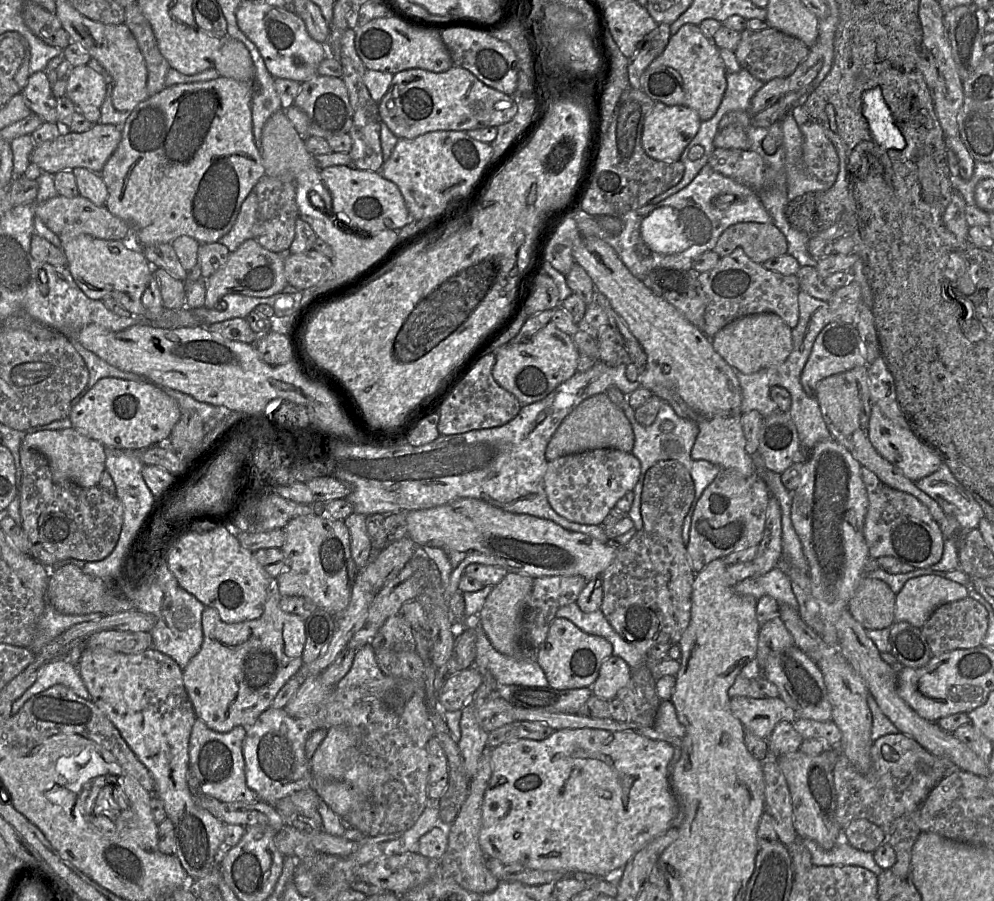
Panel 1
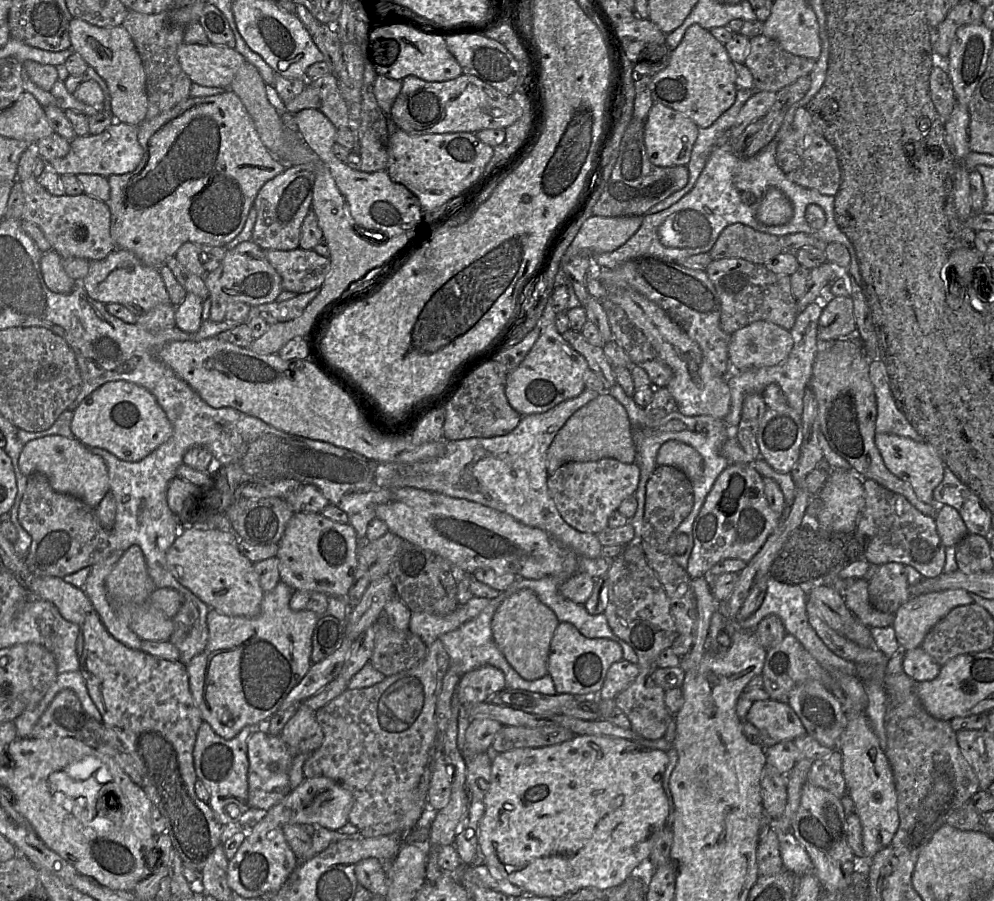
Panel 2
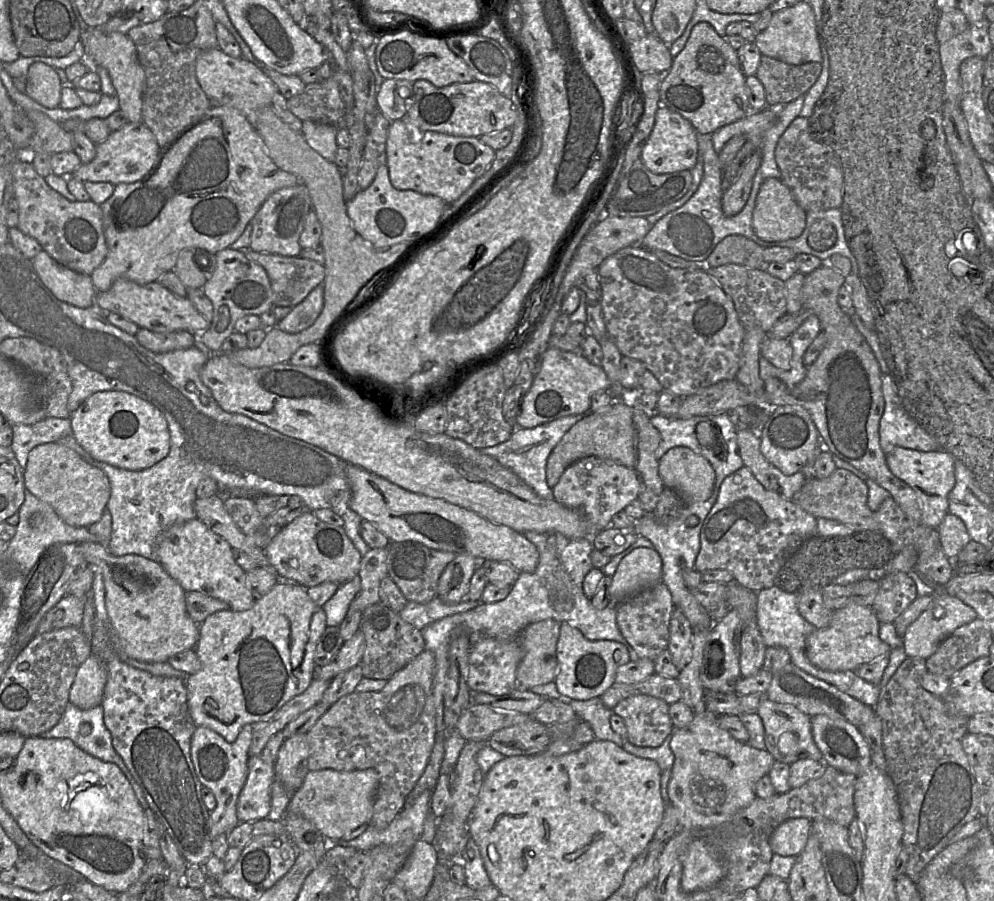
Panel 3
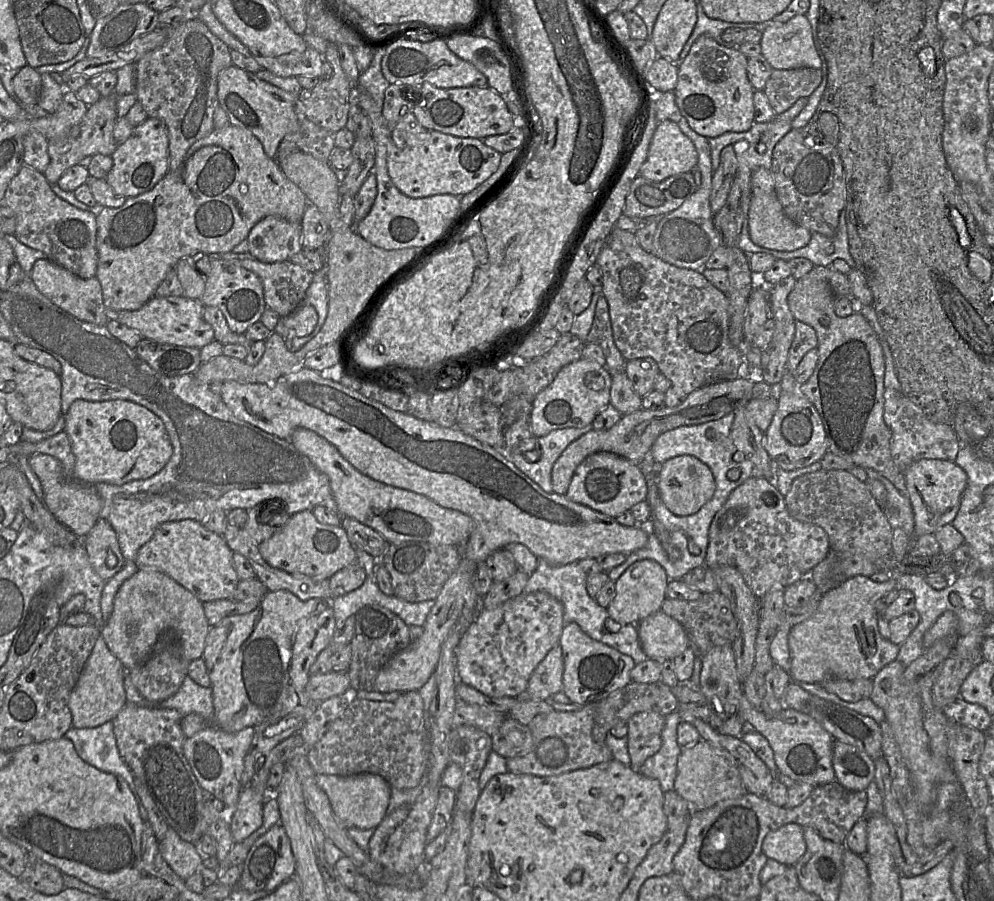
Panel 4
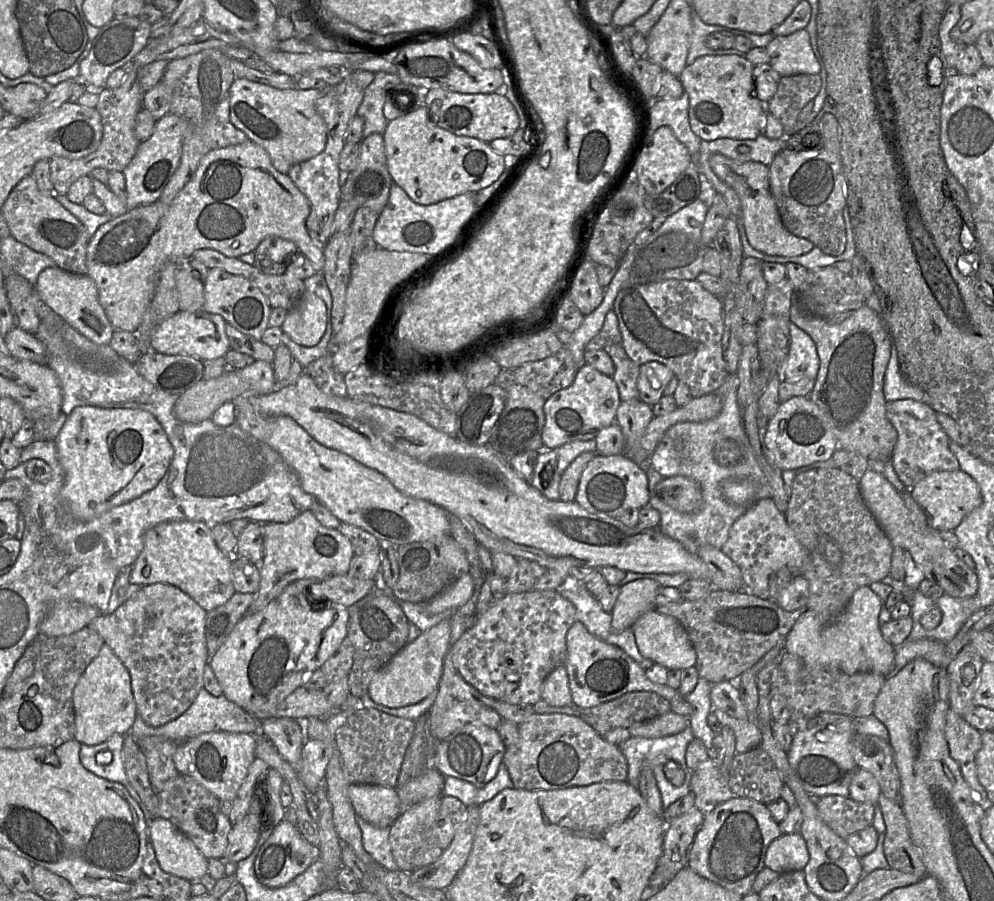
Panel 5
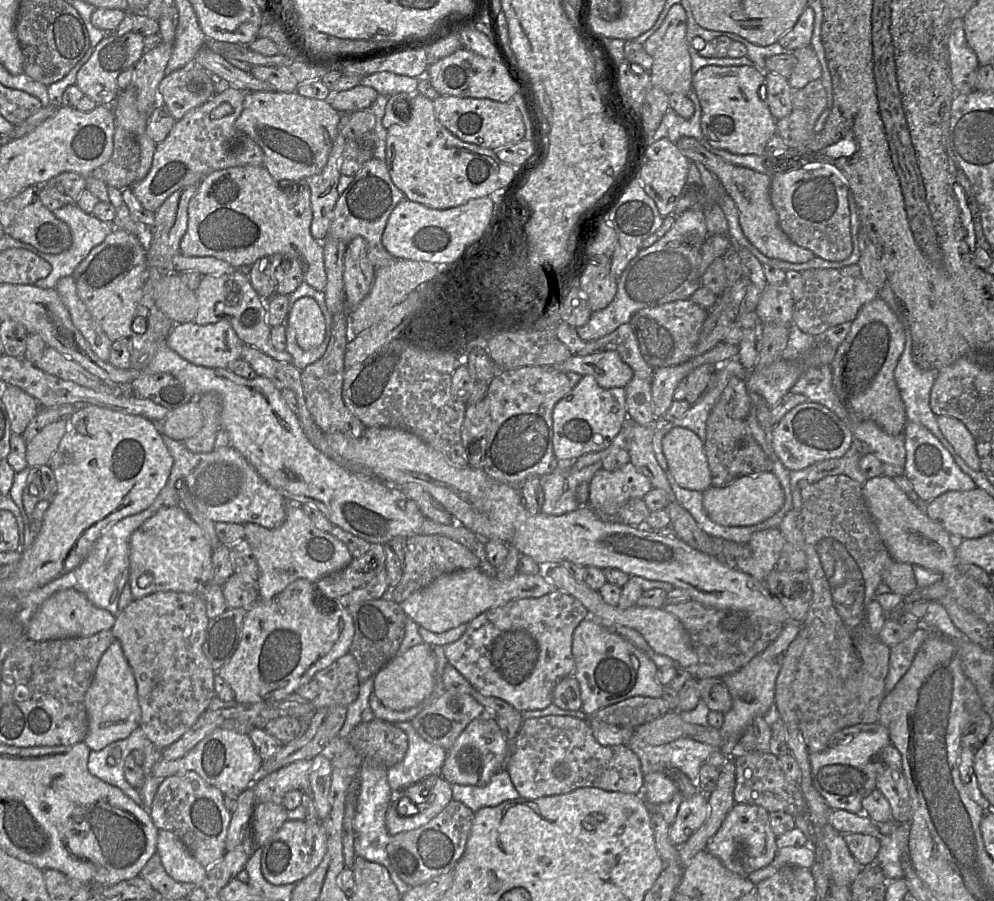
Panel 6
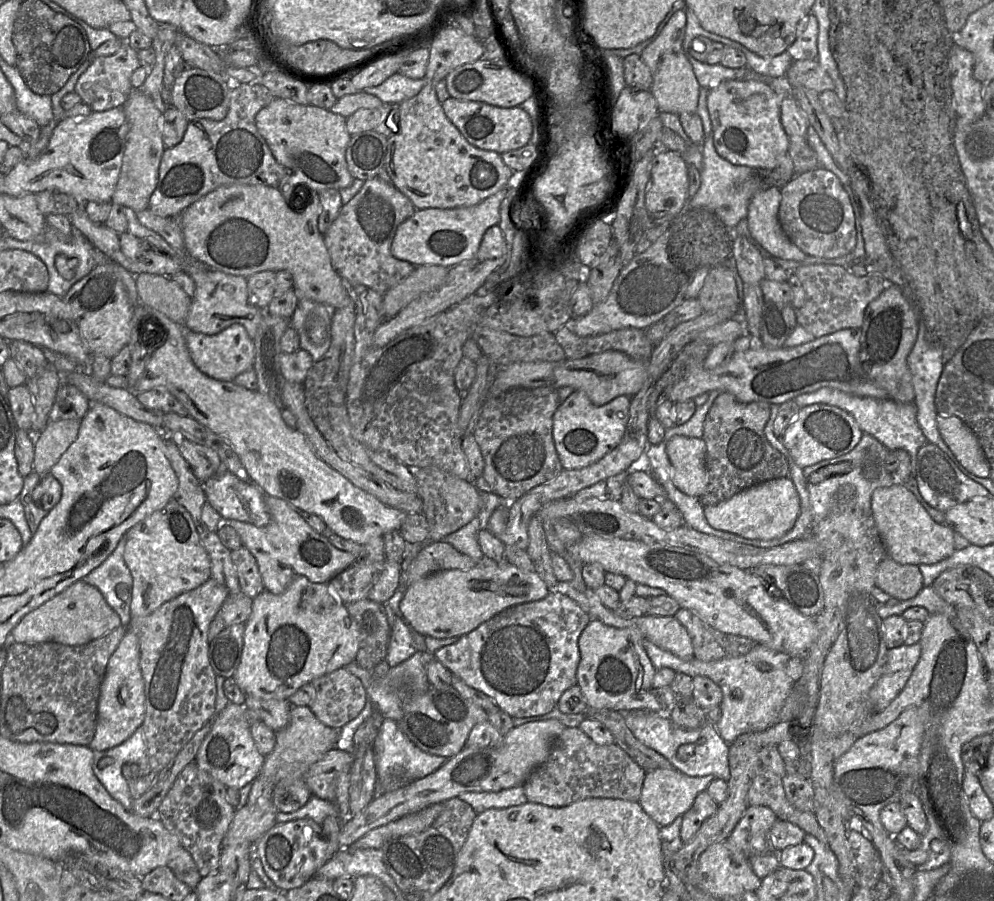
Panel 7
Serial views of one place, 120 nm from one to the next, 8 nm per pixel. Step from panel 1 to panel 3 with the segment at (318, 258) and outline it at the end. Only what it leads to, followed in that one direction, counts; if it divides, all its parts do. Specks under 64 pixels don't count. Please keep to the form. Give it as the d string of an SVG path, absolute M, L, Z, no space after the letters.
M240 249L246 257L267 272L274 297L274 306L295 307L325 278L325 267L298 256L256 252Z

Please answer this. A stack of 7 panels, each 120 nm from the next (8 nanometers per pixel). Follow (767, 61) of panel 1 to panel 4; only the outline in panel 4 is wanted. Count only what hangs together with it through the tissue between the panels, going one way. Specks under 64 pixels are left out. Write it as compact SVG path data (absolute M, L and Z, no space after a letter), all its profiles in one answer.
M799 67L773 69L764 92L775 114L787 111L801 97L809 97L820 85L821 69Z

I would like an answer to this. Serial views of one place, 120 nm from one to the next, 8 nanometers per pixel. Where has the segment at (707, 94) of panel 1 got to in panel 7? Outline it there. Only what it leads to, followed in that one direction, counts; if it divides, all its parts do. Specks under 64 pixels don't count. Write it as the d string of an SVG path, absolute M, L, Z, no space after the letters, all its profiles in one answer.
M761 79L726 80L709 90L707 108L709 111L714 146L717 153L734 165L774 170L778 157L788 153L790 140L781 124L781 102L789 94L784 84L773 85Z

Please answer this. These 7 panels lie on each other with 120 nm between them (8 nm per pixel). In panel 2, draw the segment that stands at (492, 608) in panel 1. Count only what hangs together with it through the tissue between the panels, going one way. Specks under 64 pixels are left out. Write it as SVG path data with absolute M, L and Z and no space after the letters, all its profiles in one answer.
M530 589L506 597L495 611L491 630L494 642L508 664L525 680L536 680L548 674L550 643L560 621Z

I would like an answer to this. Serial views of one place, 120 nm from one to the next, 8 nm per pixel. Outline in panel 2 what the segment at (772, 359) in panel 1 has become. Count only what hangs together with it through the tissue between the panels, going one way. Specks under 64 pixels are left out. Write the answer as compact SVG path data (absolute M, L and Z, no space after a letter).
M760 320L731 334L728 356L733 371L775 366L785 361L793 348L791 332Z

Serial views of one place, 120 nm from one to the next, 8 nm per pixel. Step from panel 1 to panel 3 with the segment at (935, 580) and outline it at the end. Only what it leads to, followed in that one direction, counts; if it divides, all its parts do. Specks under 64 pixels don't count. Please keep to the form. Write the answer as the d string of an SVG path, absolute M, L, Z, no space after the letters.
M936 592L932 593L932 595L935 596L933 601L907 627L902 637L903 649L909 657L918 657L926 660L936 651L939 644L955 629L973 621L977 617L975 611L957 597Z

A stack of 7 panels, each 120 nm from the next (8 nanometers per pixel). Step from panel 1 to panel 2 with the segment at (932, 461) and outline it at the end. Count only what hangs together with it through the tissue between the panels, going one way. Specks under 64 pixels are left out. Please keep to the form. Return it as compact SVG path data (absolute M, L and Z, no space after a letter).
M876 433L875 444L885 466L895 476L909 483L921 501L935 506L937 510L939 506L942 506L934 500L933 491L943 480L945 466L932 445L916 442L907 437L883 433Z

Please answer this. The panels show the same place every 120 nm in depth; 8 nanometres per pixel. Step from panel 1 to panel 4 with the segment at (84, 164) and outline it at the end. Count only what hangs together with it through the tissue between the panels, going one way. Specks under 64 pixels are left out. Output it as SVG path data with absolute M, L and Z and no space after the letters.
M148 118L134 127L132 135L111 156L113 165L105 178L114 191L126 198L150 191L169 171L169 137L165 123Z

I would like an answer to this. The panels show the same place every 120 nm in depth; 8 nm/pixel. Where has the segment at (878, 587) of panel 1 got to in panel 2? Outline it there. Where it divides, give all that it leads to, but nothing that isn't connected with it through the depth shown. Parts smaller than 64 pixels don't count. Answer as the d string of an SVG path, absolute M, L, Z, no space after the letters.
M864 578L854 580L843 592L846 606L855 618L869 628L891 626L894 614L880 612L871 605L868 585Z

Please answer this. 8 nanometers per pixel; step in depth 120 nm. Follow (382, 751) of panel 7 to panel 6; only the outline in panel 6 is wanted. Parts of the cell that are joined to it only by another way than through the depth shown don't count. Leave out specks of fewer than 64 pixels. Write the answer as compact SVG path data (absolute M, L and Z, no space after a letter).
M411 722L393 724L406 733L408 749L399 763L387 769L387 781L392 792L399 791L431 775L440 775L447 751L423 739Z

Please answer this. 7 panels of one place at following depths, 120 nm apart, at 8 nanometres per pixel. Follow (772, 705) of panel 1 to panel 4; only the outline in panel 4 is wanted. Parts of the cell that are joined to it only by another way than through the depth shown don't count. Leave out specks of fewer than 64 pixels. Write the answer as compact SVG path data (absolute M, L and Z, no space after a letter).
M745 695L739 700L737 714L751 729L767 739L774 753L779 777L785 779L787 787L795 782L815 787L836 780L832 764L835 739L814 718L792 708L783 708L777 716L769 717L761 709L753 707Z

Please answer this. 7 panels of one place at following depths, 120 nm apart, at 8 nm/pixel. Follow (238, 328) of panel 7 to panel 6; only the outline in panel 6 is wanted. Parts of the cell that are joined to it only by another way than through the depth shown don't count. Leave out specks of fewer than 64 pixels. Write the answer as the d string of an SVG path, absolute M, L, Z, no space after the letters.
M226 320L208 325L198 325L194 322L177 324L170 331L165 342L171 350L194 365L225 369L230 362L241 358L244 345L230 322Z

